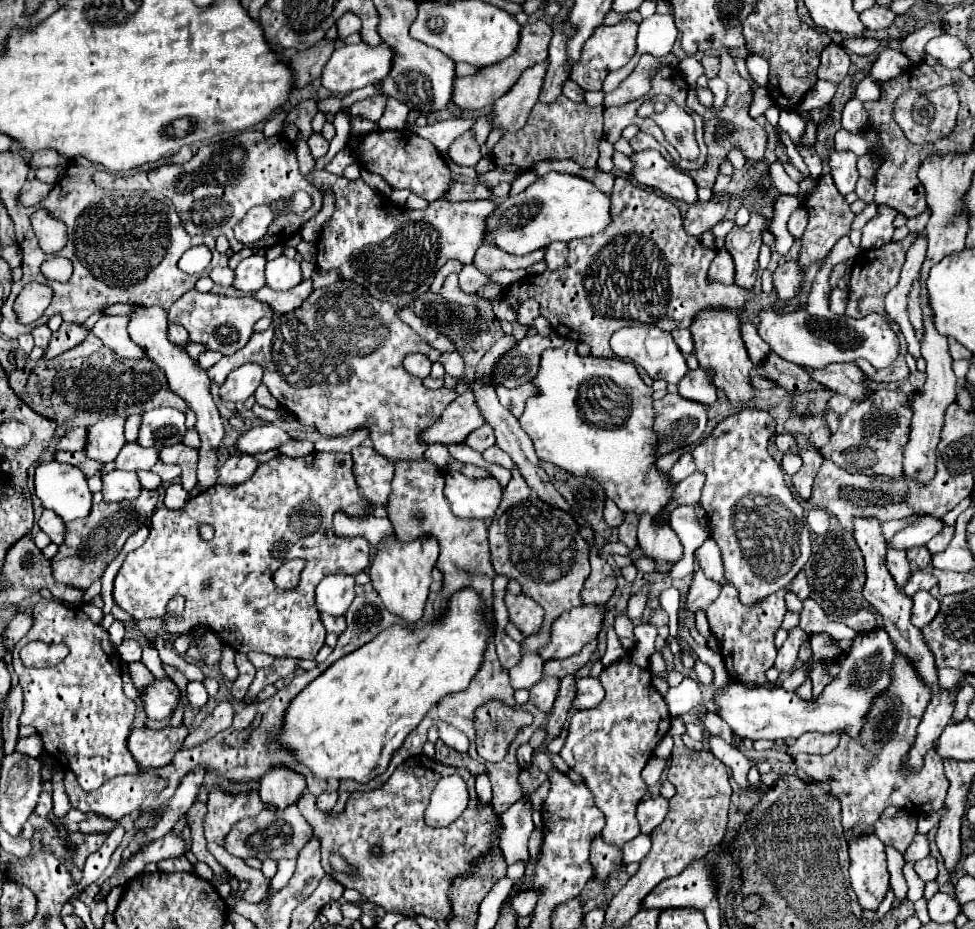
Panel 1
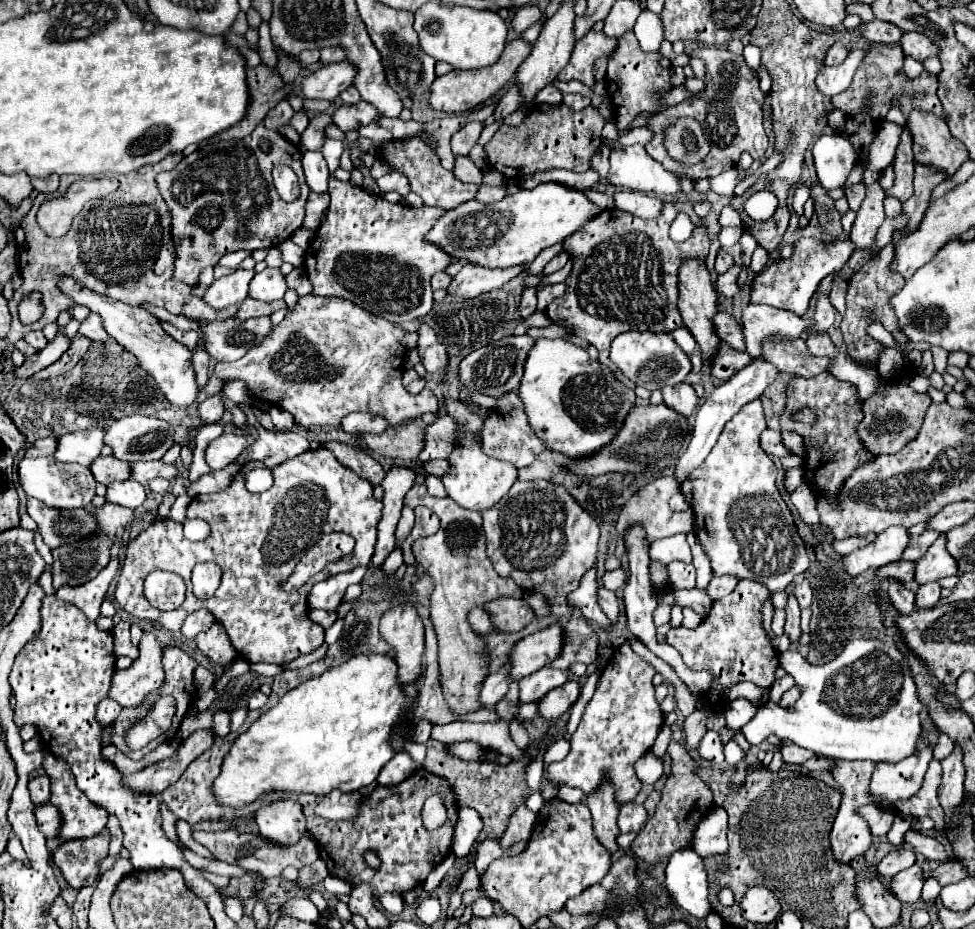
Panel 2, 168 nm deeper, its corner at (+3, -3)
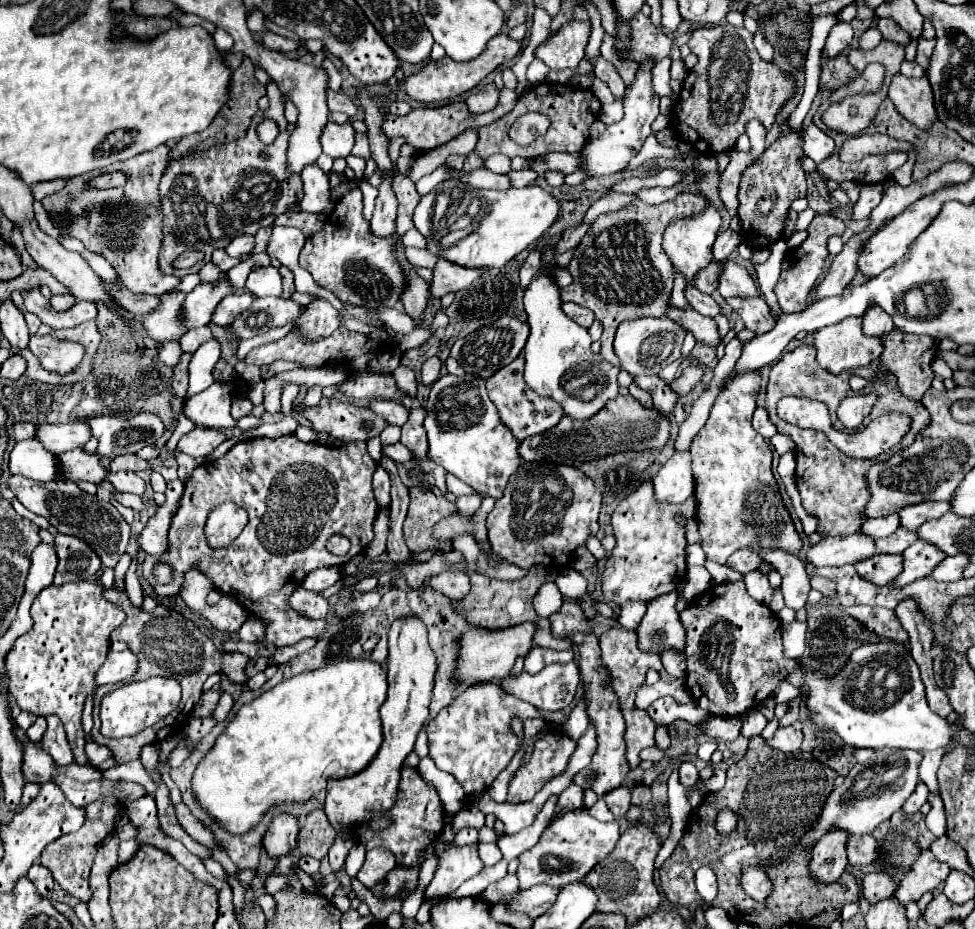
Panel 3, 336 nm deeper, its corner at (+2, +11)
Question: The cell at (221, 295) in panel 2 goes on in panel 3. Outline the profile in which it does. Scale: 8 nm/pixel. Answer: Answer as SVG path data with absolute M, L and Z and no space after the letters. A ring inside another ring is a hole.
M219 282L219 284L199 284L195 286L195 290L191 290L181 306L181 322L187 330L191 328L199 328L199 326L207 326L211 322L213 310L219 304L219 300L223 300L227 294L231 294L231 282Z

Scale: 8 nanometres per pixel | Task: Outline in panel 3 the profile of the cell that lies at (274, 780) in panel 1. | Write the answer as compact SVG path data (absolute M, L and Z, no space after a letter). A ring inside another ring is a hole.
M279 814L277 818L273 818L273 822L263 838L267 856L273 860L279 860L281 856L289 854L297 846L297 834L299 834L297 818L287 816L287 814Z

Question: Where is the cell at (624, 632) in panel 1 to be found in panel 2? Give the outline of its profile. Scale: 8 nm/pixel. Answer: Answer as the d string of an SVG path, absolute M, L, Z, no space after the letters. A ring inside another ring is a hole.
M600 588L598 602L600 602L604 614L610 618L610 622L618 622L618 598L616 598L616 594L606 590L606 588Z

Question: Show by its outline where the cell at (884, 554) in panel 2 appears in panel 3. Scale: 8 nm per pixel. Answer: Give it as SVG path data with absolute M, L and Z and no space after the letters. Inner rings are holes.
M851 534L851 536L833 536L823 538L819 544L811 546L805 554L807 562L815 568L819 566L845 566L857 564L865 558L877 554L875 540L867 534Z

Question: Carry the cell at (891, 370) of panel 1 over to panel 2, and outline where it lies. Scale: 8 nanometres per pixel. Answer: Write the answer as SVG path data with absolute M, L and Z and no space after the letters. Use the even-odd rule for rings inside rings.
M884 246L874 258L870 258L866 262L866 266L862 266L862 270L858 270L858 274L854 274L850 278L850 288L848 288L848 296L846 296L846 314L842 316L840 322L840 332L844 336L844 342L848 346L848 354L866 364L866 366L878 366L880 354L886 350L886 346L878 340L874 340L868 334L868 326L874 322L880 322L890 334L894 332L902 332L902 328L898 326L896 314L890 310L890 298L902 290L904 286L904 278L894 274L890 270L890 262L894 262L894 246Z

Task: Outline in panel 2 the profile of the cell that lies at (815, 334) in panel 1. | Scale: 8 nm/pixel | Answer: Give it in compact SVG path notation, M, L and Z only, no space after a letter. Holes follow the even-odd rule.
M748 304L742 310L742 324L746 334L746 352L758 358L762 356L762 342L767 338L789 336L799 339L804 331L814 326L814 320L764 304Z

